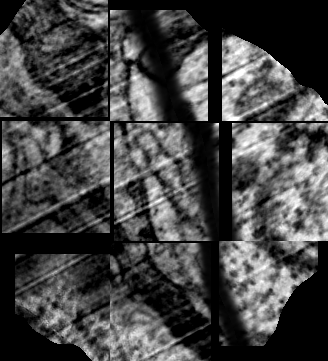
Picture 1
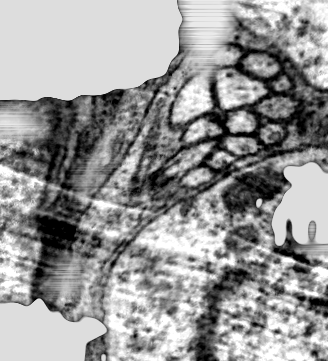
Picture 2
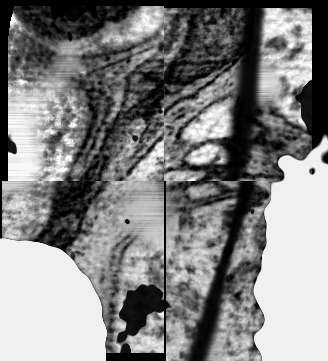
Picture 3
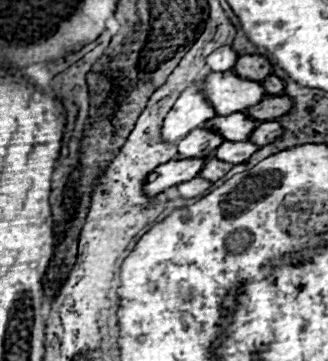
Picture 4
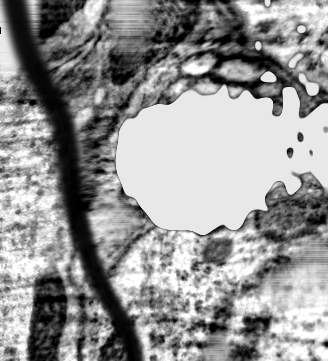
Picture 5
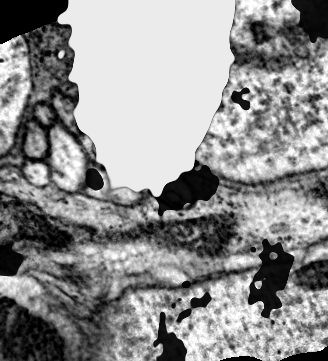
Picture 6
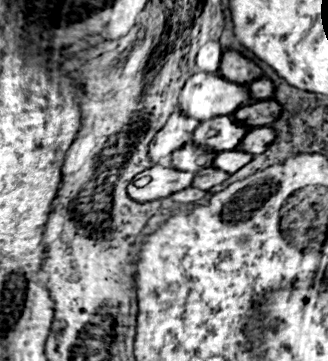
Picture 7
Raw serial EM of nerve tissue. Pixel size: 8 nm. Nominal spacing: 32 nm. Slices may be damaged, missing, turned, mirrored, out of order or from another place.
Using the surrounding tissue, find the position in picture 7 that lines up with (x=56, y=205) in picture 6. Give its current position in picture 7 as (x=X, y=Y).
(x=177, y=69)

